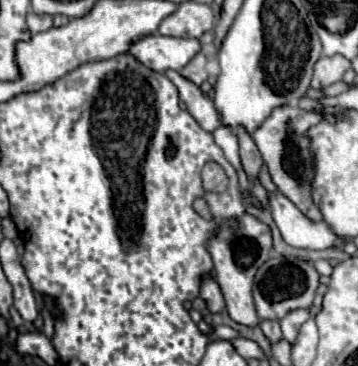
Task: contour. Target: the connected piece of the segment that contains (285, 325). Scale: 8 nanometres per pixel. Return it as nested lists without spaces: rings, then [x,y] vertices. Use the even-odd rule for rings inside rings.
[[[296,310],[296,312],[290,312],[286,318],[280,320],[280,326],[282,326],[282,334],[284,334],[284,340],[294,346],[296,344],[296,338],[298,338],[298,332],[300,332],[300,326],[310,318],[310,314],[306,310]]]

